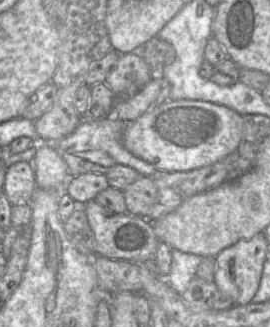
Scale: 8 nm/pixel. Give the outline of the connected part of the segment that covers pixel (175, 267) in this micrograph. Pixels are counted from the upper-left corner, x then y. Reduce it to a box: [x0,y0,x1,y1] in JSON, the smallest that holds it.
[161,248,202,294]

